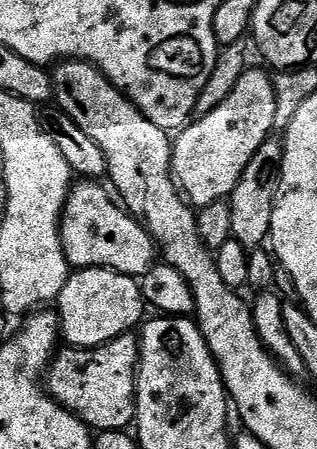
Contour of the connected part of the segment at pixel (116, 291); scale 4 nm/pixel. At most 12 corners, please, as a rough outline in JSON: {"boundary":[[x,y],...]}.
{"boundary":[[75,270],[62,287],[63,340],[93,349],[146,310],[137,278]]}

